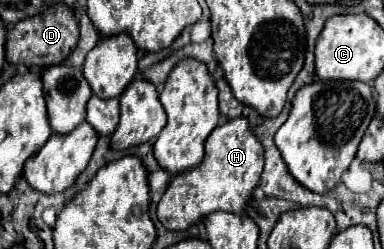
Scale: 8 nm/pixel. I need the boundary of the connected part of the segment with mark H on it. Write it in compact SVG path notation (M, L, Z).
M243 117L229 119L225 125L215 127L205 143L203 161L189 171L175 175L157 205L157 217L169 231L185 231L189 225L199 223L213 211L229 211L241 215L245 203L251 199L253 189L259 185L263 173L263 145L249 129Z

